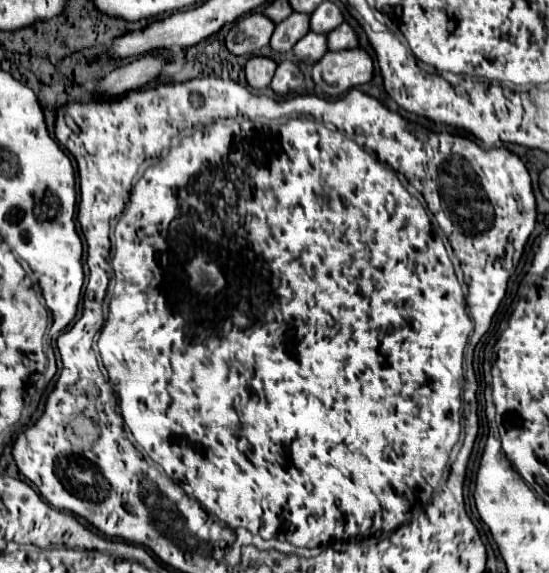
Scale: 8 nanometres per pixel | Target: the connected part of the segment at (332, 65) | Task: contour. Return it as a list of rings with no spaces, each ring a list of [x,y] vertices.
[[[363,49],[327,51],[311,71],[313,83],[329,97],[345,95],[351,87],[365,85],[373,77],[373,61]]]

